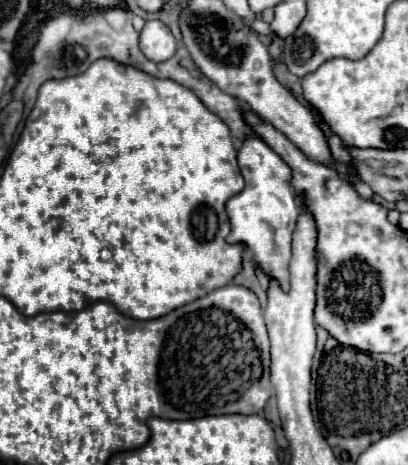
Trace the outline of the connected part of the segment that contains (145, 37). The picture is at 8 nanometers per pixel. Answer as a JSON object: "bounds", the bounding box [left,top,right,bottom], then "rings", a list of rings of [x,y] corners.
{"bounds":[139,20,177,62],"rings":[[[149,20],[145,28],[141,30],[139,46],[147,58],[153,62],[163,62],[173,58],[177,50],[177,42],[171,34],[171,30],[161,20]]]}

